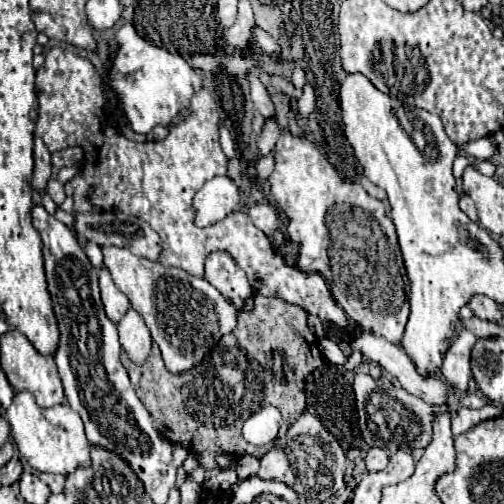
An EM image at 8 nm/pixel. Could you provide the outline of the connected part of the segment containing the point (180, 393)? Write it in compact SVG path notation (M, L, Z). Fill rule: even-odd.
M254 295L254 311L248 311L248 313L242 313L242 315L238 317L238 325L236 325L236 329L234 329L234 331L230 331L228 335L224 335L224 337L222 337L222 341L220 341L220 343L218 343L218 345L216 345L216 347L214 347L214 349L210 351L210 357L206 357L206 361L202 361L202 365L196 365L196 367L194 367L194 369L192 369L190 373L184 373L182 377L174 377L174 375L172 375L172 373L170 373L170 371L168 371L168 369L164 367L164 361L162 361L162 355L158 353L158 345L152 345L152 355L148 357L148 361L146 361L146 365L134 365L134 363L130 363L130 359L128 359L128 357L126 357L124 353L122 353L122 365L124 365L126 369L128 369L128 375L130 375L130 381L132 381L132 387L134 387L134 391L136 391L136 395L138 395L138 399L140 399L140 401L144 403L144 407L146 407L146 409L150 411L150 415L152 415L152 419L154 419L154 425L158 427L158 431L160 431L160 433L162 433L164 437L168 437L168 439L170 439L172 443L178 443L178 445L182 445L184 449L188 449L188 451L192 451L192 453L194 453L194 455L198 457L198 463L200 463L202 467L206 467L206 469L216 469L216 467L218 467L218 465L216 465L216 455L218 455L218 447L222 447L222 451L224 451L226 455L230 455L230 457L232 457L232 455L236 455L236 457L242 457L242 455L254 455L254 457L258 457L258 459L260 459L260 457L262 457L262 455L264 455L264 453L266 453L266 451L270 449L270 445L266 445L266 447L256 447L256 445L250 445L250 443L246 443L246 441L244 441L244 437L242 437L242 423L244 423L244 419L246 419L248 415L252 415L252 413L254 413L256 409L260 409L260 407L268 407L268 405L272 405L272 407L278 407L278 409L280 409L280 413L282 413L282 419L284 419L284 421L282 421L282 431L280 431L280 435L282 435L282 437L286 435L286 431L288 431L288 427L290 427L290 425L292 425L292 423L294 423L294 421L296 421L296 419L298 419L298 417L302 415L302 411L304 411L304 407L306 407L306 393L304 393L304 379L306 379L306 377L308 377L308 375L310 375L310 373L312 373L312 371L314 371L316 367L320 367L320 365L322 365L322 355L320 355L320 351L318 351L318 347L316 347L314 343L316 343L316 337L314 337L314 333L312 333L312 331L308 329L308 313L306 313L306 311L304 311L302 307L296 307L296 305L286 305L284 301L278 301L278 299L270 299L270 297L264 297L264 295ZM290 349L302 349L302 357L300 357L300 355L298 355L296 351L290 351ZM276 361L280 361L280 363L282 363L282 371L278 371L278 373L274 373L274 371L272 371L274 367L278 369L278 365L274 365Z

